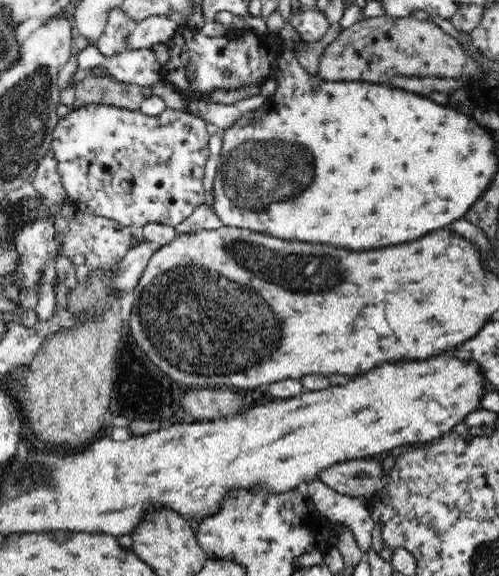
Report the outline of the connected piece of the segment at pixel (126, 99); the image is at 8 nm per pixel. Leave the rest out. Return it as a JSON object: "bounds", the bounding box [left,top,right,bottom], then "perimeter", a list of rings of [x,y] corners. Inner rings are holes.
{"bounds":[71,74,151,111],"perimeter":[[[85,74],[75,87],[75,101],[71,110],[99,104],[114,105],[135,111],[139,110],[141,103],[149,96],[151,96],[151,86],[117,82],[107,75]]]}

